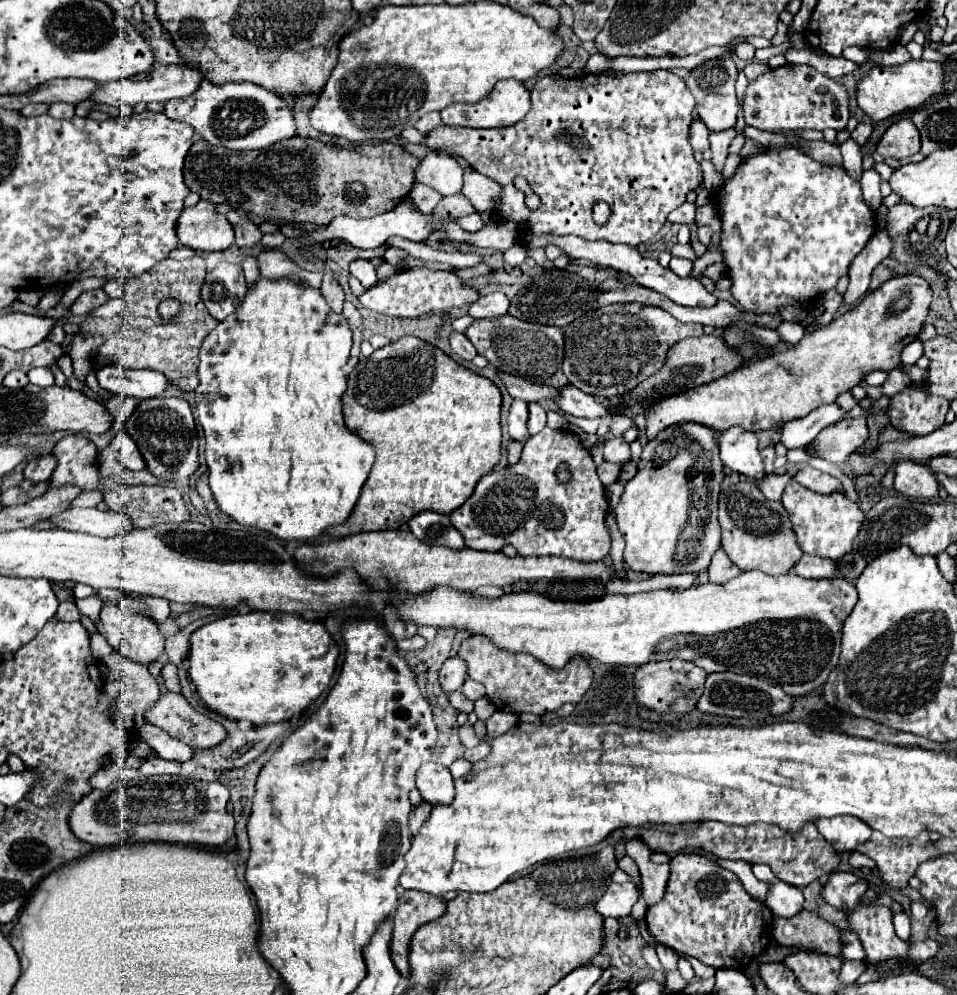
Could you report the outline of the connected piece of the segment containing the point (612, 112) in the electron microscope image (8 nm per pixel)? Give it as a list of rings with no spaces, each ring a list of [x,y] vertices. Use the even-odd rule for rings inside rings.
[[[654,70],[654,72],[634,72],[634,74],[624,74],[624,76],[612,76],[612,74],[586,74],[586,76],[578,76],[578,78],[562,78],[558,74],[550,74],[550,76],[544,76],[536,82],[536,86],[532,88],[532,110],[530,114],[518,122],[518,126],[508,126],[508,128],[502,128],[502,130],[476,130],[476,128],[460,128],[460,126],[438,126],[434,130],[430,130],[422,144],[428,148],[428,150],[438,150],[438,152],[444,152],[444,154],[452,154],[452,156],[460,156],[464,158],[476,172],[492,178],[494,182],[498,182],[502,186],[502,196],[500,196],[500,202],[498,202],[498,210],[496,210],[496,220],[502,220],[502,222],[514,222],[518,224],[518,240],[522,242],[522,236],[544,236],[544,234],[550,234],[550,236],[566,236],[566,234],[574,234],[574,236],[580,236],[580,238],[586,238],[586,240],[598,240],[598,238],[606,238],[608,242],[622,242],[622,244],[630,244],[630,246],[638,246],[642,242],[648,242],[650,238],[654,238],[658,234],[658,230],[664,226],[666,222],[666,216],[676,210],[678,206],[682,206],[686,202],[686,194],[690,190],[696,190],[702,182],[702,170],[700,170],[700,164],[694,160],[694,152],[692,152],[692,146],[690,146],[690,140],[688,140],[688,130],[690,130],[690,124],[694,120],[694,96],[686,90],[684,86],[684,80],[678,78],[676,74],[672,74],[670,70]],[[516,176],[522,176],[528,180],[530,188],[540,196],[542,204],[538,210],[528,210],[526,204],[524,204],[524,192],[516,190],[514,186],[514,178]],[[598,200],[604,200],[608,202],[608,206],[612,208],[612,216],[608,220],[606,226],[598,226],[594,220],[592,220],[592,206],[598,202]]]

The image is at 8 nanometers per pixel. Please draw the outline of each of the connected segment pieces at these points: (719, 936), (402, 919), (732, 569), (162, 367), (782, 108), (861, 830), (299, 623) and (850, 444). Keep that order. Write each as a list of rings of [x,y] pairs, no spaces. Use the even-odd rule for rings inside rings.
[[[680,852],[670,860],[670,878],[664,900],[646,910],[652,938],[680,954],[714,968],[744,966],[770,944],[774,916],[764,902],[754,900],[738,876],[702,854]]]
[[[406,890],[400,896],[400,906],[394,914],[394,934],[390,942],[390,954],[394,966],[400,970],[400,974],[406,978],[410,974],[408,968],[408,946],[414,936],[414,932],[428,924],[430,920],[440,918],[446,912],[446,902],[442,896]]]
[[[722,548],[716,550],[716,554],[710,562],[710,568],[708,568],[708,580],[722,584],[722,582],[728,582],[730,578],[734,578],[738,574],[740,574],[740,568],[728,558],[728,554]]]
[[[200,254],[188,260],[172,260],[166,258],[154,270],[148,270],[136,278],[124,278],[124,280],[108,280],[104,284],[104,292],[108,292],[110,298],[124,298],[126,310],[116,318],[88,318],[88,322],[80,324],[80,332],[90,334],[102,334],[106,340],[104,344],[94,352],[102,354],[106,358],[112,358],[116,364],[122,364],[126,368],[150,368],[160,374],[164,374],[178,390],[192,392],[198,386],[198,352],[202,346],[202,340],[218,326],[218,320],[210,316],[206,310],[200,288],[206,278],[206,264]],[[164,298],[178,298],[182,302],[180,314],[164,324],[158,314],[158,304]]]
[[[788,64],[758,76],[748,84],[744,98],[744,120],[748,126],[786,132],[786,130],[844,130],[848,124],[848,88],[808,64]]]
[[[846,816],[822,818],[822,822],[816,822],[816,828],[836,852],[854,852],[856,846],[864,844],[872,834],[872,830],[864,822]]]
[[[250,612],[244,616],[228,616],[198,628],[190,636],[190,668],[188,676],[196,686],[208,710],[232,720],[248,720],[256,726],[286,722],[294,714],[306,710],[330,684],[338,660],[338,646],[320,622],[284,612]]]
[[[858,416],[824,428],[816,436],[816,440],[812,440],[808,446],[814,448],[818,458],[838,464],[842,462],[842,458],[846,458],[846,454],[850,454],[850,450],[856,450],[866,442],[868,442],[868,424],[864,416]]]

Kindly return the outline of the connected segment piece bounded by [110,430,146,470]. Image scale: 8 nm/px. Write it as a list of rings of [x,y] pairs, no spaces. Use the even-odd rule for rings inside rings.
[[[124,430],[118,432],[118,434],[112,438],[110,448],[116,452],[118,460],[120,460],[126,468],[130,468],[130,470],[142,470],[142,468],[146,466],[142,454],[140,454],[140,450],[138,450],[138,446],[134,444],[134,440],[132,440]]]

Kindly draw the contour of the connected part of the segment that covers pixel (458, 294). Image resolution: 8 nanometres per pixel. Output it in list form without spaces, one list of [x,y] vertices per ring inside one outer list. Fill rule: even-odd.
[[[406,268],[398,270],[392,278],[378,282],[362,294],[362,306],[386,316],[406,316],[420,318],[428,312],[446,312],[450,308],[460,308],[478,300],[478,292],[462,284],[462,280],[450,272],[428,270],[428,268]]]

